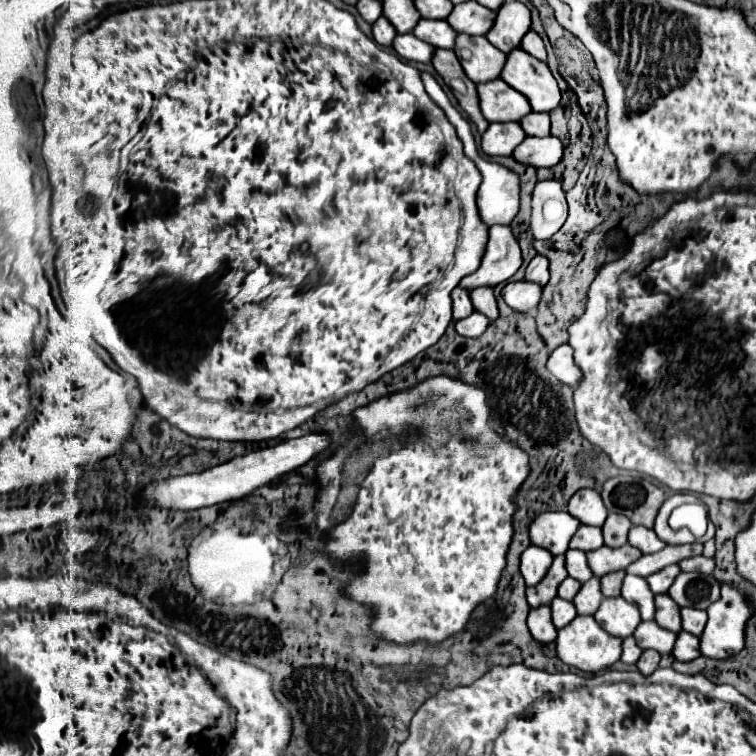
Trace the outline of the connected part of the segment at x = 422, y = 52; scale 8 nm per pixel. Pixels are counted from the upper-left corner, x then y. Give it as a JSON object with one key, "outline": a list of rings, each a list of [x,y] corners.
{"outline":[[[401,34],[393,40],[393,48],[395,52],[411,62],[431,62],[433,54],[435,54],[435,46],[419,40],[415,34]]]}

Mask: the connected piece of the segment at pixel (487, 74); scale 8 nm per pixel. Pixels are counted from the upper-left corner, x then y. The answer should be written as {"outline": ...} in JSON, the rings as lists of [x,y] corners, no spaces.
{"outline":[[[459,34],[455,52],[459,54],[461,48],[469,48],[473,52],[473,56],[469,60],[461,60],[461,66],[475,84],[489,82],[489,80],[495,80],[501,76],[503,66],[507,62],[507,54],[493,48],[485,36]]]}

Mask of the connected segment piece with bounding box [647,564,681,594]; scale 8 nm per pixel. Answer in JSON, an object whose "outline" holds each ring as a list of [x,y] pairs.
{"outline":[[[671,564],[671,566],[667,566],[667,568],[663,568],[663,570],[655,572],[655,574],[651,574],[651,576],[647,578],[647,582],[649,582],[653,594],[667,592],[669,586],[673,584],[673,580],[675,580],[675,576],[677,576],[679,572],[681,572],[681,568],[679,568],[677,564]]]}

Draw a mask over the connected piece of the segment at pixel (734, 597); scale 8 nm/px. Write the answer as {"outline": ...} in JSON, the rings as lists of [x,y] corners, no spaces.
{"outline":[[[721,584],[721,598],[707,608],[709,620],[701,636],[701,654],[707,658],[729,658],[743,646],[743,628],[751,606],[731,586]]]}

